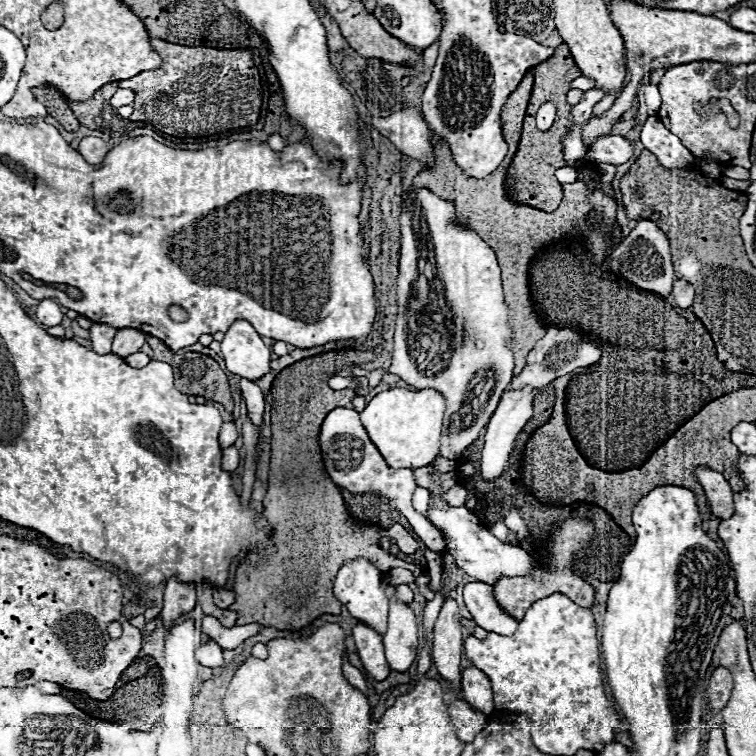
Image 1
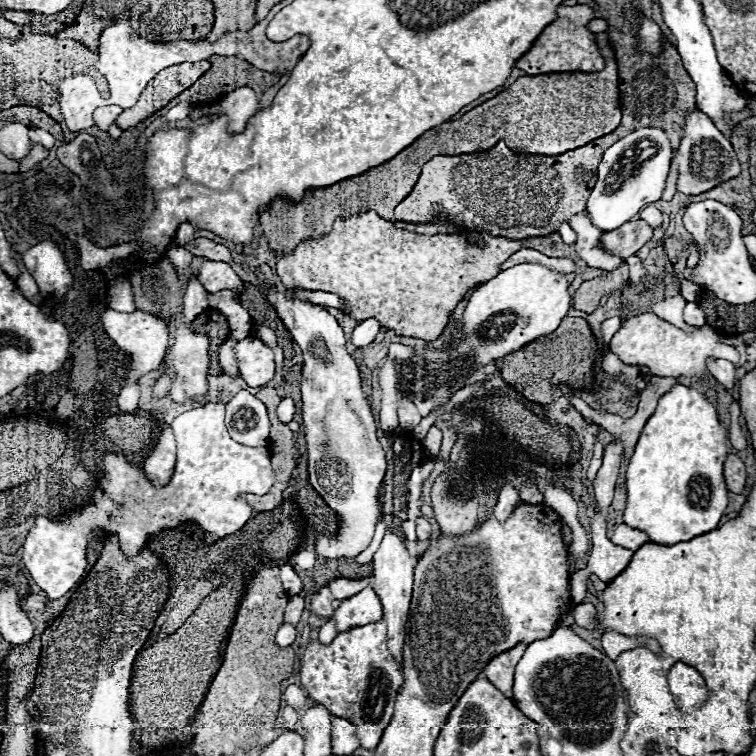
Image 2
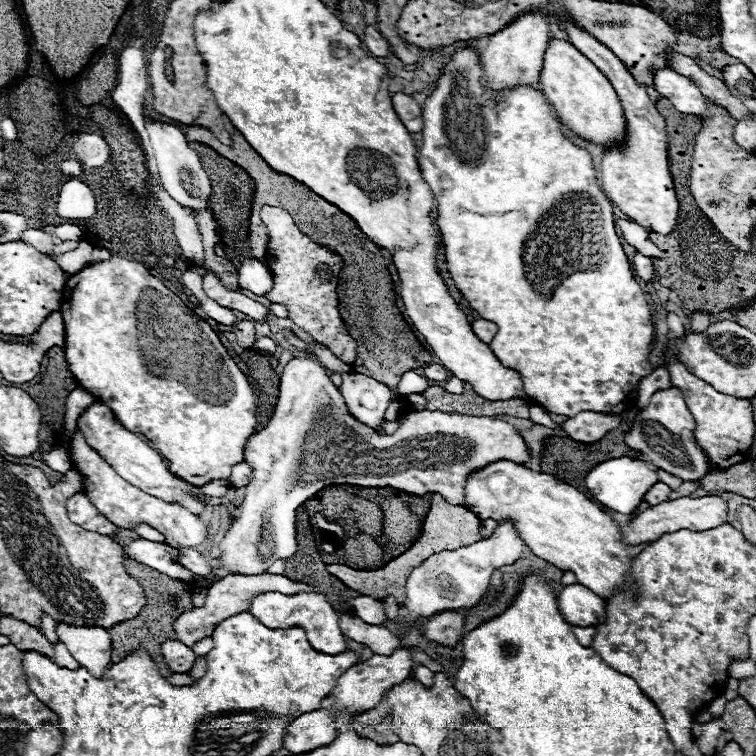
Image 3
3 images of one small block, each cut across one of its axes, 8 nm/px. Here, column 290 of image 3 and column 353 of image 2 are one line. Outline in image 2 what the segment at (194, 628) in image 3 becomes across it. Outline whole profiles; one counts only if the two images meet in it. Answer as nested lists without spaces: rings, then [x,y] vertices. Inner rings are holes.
[[[338,578],[334,582],[330,582],[330,590],[334,600],[346,600],[354,594],[358,594],[362,588],[366,588],[370,584],[368,578],[360,578],[360,580],[348,580],[348,578]]]

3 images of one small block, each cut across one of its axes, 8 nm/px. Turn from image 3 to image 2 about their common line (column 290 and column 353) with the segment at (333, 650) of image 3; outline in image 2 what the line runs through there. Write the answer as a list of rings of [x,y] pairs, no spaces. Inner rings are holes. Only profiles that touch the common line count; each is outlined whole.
[[[370,586],[342,600],[342,604],[334,614],[338,632],[348,632],[350,628],[356,628],[362,624],[374,624],[380,618],[382,618],[382,602]]]

